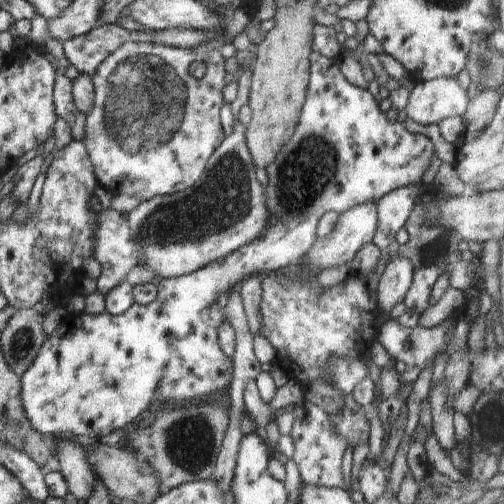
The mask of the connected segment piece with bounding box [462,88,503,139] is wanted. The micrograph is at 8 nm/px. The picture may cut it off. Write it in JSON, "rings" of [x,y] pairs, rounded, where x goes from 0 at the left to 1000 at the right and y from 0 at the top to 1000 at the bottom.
{"rings":[[[956,177],[954,185],[931,202],[925,226],[917,232],[929,276],[954,266],[972,248],[996,185],[996,177]]]}

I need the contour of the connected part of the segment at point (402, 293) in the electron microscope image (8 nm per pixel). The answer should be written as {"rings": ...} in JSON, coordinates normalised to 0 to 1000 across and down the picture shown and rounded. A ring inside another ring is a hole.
{"rings":[[[786,508],[770,520],[750,563],[750,613],[754,621],[778,617],[802,597],[821,552],[821,528],[810,512]]]}

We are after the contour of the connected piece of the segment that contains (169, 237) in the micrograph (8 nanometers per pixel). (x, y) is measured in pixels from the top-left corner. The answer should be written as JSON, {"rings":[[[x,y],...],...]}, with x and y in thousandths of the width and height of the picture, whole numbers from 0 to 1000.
{"rings":[[[464,242],[464,262],[417,310],[391,365],[347,385],[282,399],[254,423],[252,437],[258,468],[266,468],[282,500],[278,526],[310,540],[319,554],[387,544],[520,468],[532,444],[528,385],[512,363],[488,286],[486,246]]]}

